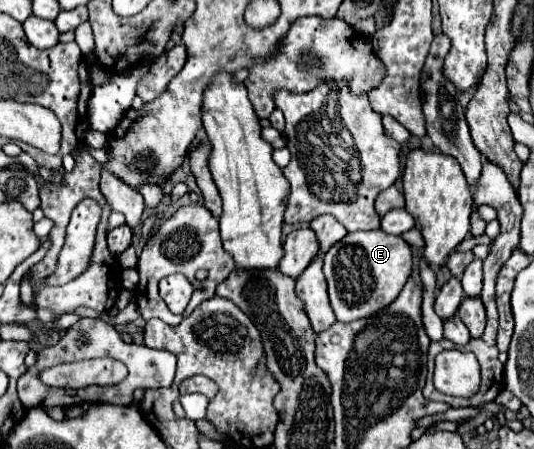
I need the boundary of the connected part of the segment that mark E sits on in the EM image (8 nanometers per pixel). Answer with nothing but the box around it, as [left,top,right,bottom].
[323,230,411,322]

